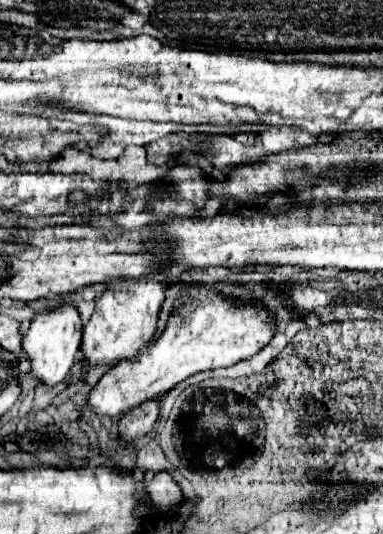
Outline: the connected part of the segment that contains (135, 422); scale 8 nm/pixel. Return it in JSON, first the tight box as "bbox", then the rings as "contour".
{"bbox":[120,402,160,440],"contour":[[[144,402],[144,406],[136,406],[120,420],[120,434],[128,440],[136,440],[150,432],[154,422],[160,416],[160,402]]]}

